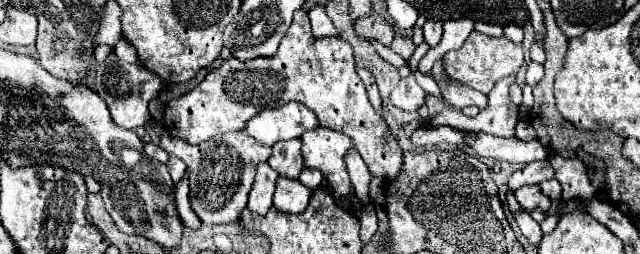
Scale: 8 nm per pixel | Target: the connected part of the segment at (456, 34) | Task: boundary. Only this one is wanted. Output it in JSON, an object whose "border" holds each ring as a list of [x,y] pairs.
{"border":[[[461,18],[461,20],[447,20],[447,22],[443,22],[443,38],[441,38],[441,42],[439,42],[435,48],[431,48],[431,50],[425,54],[425,58],[421,58],[421,62],[419,62],[419,72],[429,74],[431,68],[433,68],[433,64],[435,64],[437,60],[441,60],[441,56],[443,56],[445,52],[463,46],[463,42],[465,42],[467,36],[471,34],[471,30],[473,30],[473,20],[471,20],[471,18]]]}

